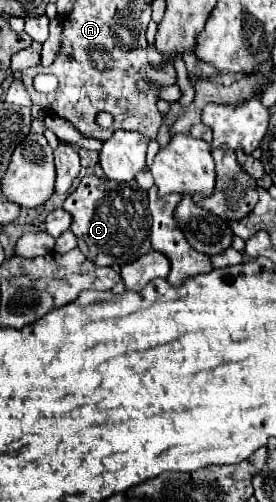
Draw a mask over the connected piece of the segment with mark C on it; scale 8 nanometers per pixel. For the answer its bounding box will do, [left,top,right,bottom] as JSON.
[62,176,150,266]

